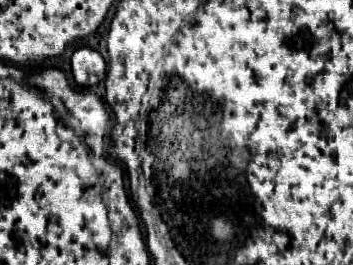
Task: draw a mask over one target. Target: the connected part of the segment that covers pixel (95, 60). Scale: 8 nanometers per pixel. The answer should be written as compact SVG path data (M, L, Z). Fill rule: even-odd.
M79 48L73 58L73 78L79 86L95 86L99 84L107 74L107 62L103 56L91 48Z

